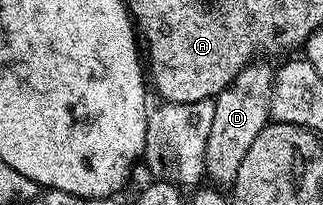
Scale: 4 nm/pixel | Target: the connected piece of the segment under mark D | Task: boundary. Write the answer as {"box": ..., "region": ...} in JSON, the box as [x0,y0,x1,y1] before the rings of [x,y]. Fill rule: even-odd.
{"box":[205,64,274,188],"region":[[[253,64],[246,67],[221,94],[216,95],[214,104],[214,124],[206,143],[205,168],[207,177],[212,177],[211,185],[216,188],[230,188],[238,176],[238,164],[250,152],[250,144],[258,137],[258,132],[270,121],[270,100],[274,81],[273,67]]]}

